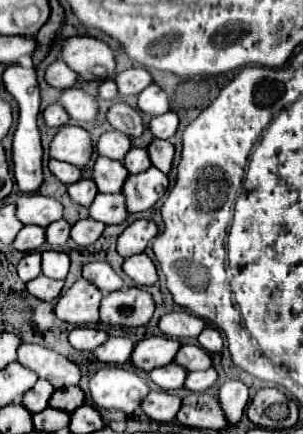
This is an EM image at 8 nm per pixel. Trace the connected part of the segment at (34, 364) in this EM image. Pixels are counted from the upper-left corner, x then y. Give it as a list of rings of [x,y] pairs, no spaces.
[[[21,344],[17,348],[17,360],[39,378],[49,380],[55,390],[77,386],[81,380],[81,370],[77,364],[39,344]]]

